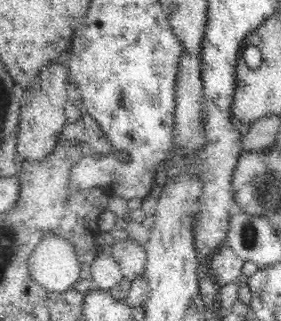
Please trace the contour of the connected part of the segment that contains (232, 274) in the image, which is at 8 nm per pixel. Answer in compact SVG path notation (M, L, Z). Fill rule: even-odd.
M228 243L223 244L209 258L210 278L220 286L234 281L242 281L243 263L245 262L231 249Z

